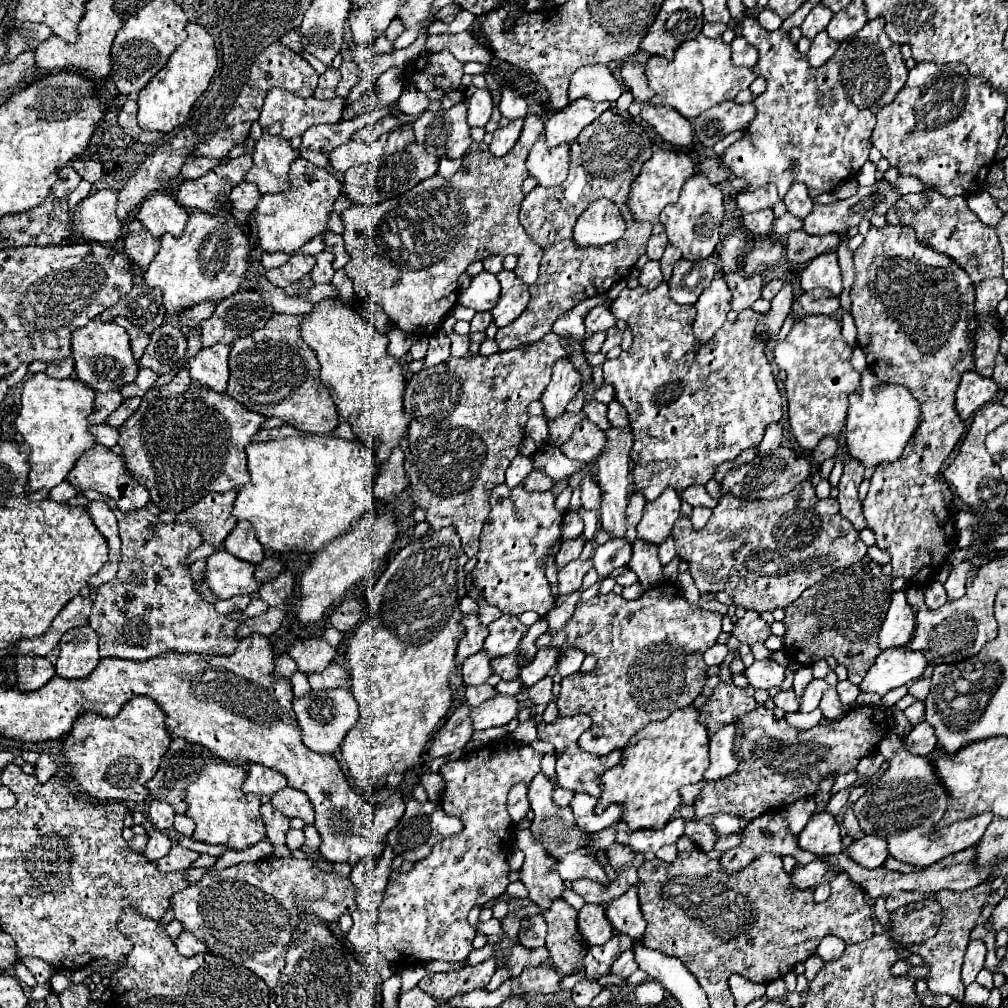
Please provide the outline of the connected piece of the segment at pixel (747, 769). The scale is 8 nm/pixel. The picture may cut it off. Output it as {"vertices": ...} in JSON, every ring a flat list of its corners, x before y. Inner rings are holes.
{"vertices":[[720,682,710,700,700,708,700,722,710,732,716,732,732,720,742,720,744,724,744,742,742,748,736,748,740,760,738,768,730,776,702,790,694,804,698,818,710,814,734,814,752,820,766,812,778,812,796,800,814,796,822,780,854,772,864,756,876,752,878,742,888,732,886,710,874,706,852,708,842,720,822,718,818,726,798,732,784,724,784,720,774,720,772,710,764,710,756,704,752,686,738,688],[756,746,760,746,760,752,754,752]]}

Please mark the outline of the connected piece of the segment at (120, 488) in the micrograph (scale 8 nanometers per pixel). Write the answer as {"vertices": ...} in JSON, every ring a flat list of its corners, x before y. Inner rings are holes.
{"vertices":[[100,444,80,456,80,460,74,464,74,468,70,470,70,474,68,474,66,480,68,480,80,494,86,492,86,490,96,490,96,492,100,492,100,494,104,494,104,496,114,498,116,504,118,504,118,508,124,510,126,514,144,508,146,502,148,502,148,492,146,492,144,488,140,488,140,484,136,484,136,480,132,480,132,476,128,476,128,470,124,468,122,456,112,454,108,448,104,448,104,446,100,446]]}

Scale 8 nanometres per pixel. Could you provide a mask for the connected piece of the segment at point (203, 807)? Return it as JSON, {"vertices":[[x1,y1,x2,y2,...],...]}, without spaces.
{"vertices":[[224,760,208,762,198,780,188,786,186,792,186,816,196,822,196,830,192,834,194,840,206,844,228,844,232,850,244,850,266,836,264,824,260,820,260,798,246,796,242,792,242,784,248,772,236,764,224,764]]}

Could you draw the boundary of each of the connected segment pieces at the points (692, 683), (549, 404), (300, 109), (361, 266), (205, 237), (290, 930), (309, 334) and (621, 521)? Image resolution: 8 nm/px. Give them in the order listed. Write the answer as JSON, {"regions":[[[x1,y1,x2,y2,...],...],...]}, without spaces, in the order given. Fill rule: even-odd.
{"regions":[[[660,584,646,590,636,600,626,600,614,592,598,594,588,602,580,600,574,608,572,618,556,634,546,630,538,640,536,648,554,646,560,650,578,648,588,656,596,656,596,666,592,672,576,672,564,677,557,701,560,716,586,714,592,718,592,726,582,734,582,750,590,754,608,754,612,750,624,748,630,736,642,730,646,724,668,718,674,710,690,706,702,692,708,678,704,652,716,642,722,632,722,614,702,610,698,604,690,604,678,590,676,584]],[[558,360,552,380,540,396,546,422,552,422,554,418,562,416,566,412,566,404,576,396,578,390,580,390,580,374,576,372,574,364,568,360]],[[270,88,266,100,264,100,264,108,260,112,260,126,262,128,270,128,272,124,280,122,282,132,280,136,290,140,294,136,302,136,304,130,308,130,310,126,316,124,336,124,342,118,342,110,344,110,344,100,342,98,332,98,332,100,316,100,316,98,296,98,286,90,280,88]],[[526,116,522,134,516,146,496,158,488,150,470,152,462,158,460,170,452,178,432,176,406,192,404,196,392,198,388,202,376,206,350,206,344,210,344,246,350,254,350,262,344,266,346,276,354,282,354,292,362,302,374,302,384,308,390,322,416,336,432,336,438,330,438,324,452,312,458,300,458,278,466,270,470,262,484,260,488,256,508,256,516,254,518,264,514,274,530,286,538,278,538,264,542,258,542,248,534,244,524,228,518,222,518,210,524,200,522,182,528,178,526,172,526,156,534,142,540,138,544,130,544,122,540,116]],[[192,212,180,238,168,234,160,238,160,250,144,272,144,286,162,290,168,314,180,314,206,300,220,302,238,292,250,266,248,254,248,238,232,216,214,218,204,212]],[[272,858,252,864,242,862,224,870,208,870,202,880,182,892,176,892,170,898,170,908,174,912,174,918,182,922,184,930,192,932,198,940,202,940,208,952,246,966,256,976,260,976,266,982,270,994,274,994,280,972,284,968,284,956,292,942,294,930,300,924,300,916,314,914,320,922,332,924,342,914,350,914,352,910,356,910,356,890,352,888,352,882,348,878,342,878,334,872,322,872,318,866,314,866,312,860]],[[324,298,316,302,314,310,310,314,304,314,300,324,300,334,302,334,302,340,318,354,320,380,328,388,340,418,352,424,352,430,361,442,373,444,376,460,384,462,390,456,392,446,398,446,402,436,408,430,408,416,404,414,404,408,402,408,406,376,400,362,388,356,386,352,388,338,380,334,376,328,372,328,368,322,364,322,364,318,356,310,352,310,350,306,346,306,336,298]],[[610,428,606,430,608,452,596,460,596,478,602,488,602,506,600,506,600,524,602,530,610,534,610,538,626,538,626,506,628,506,628,490,630,490,630,450,632,450,632,430,626,428]]]}

